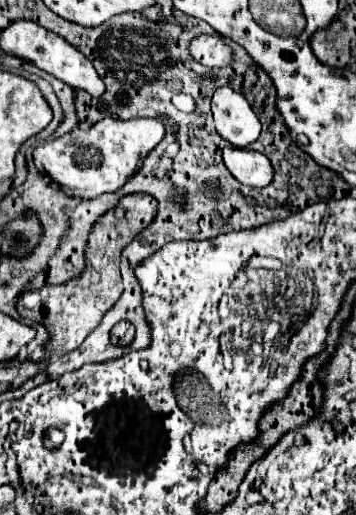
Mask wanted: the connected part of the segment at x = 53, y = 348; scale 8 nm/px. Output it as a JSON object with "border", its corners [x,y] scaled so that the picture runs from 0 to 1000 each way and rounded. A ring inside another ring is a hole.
{"border":[[[354,377],[337,384],[337,392],[303,408],[270,435],[258,439],[247,454],[247,474],[242,474],[242,517],[230,532],[208,544],[191,544],[163,555],[124,555],[101,563],[112,575],[112,586],[96,598],[73,598],[62,583],[51,583],[45,602],[67,617],[90,621],[118,621],[118,629],[135,637],[140,660],[124,672],[124,691],[118,699],[96,703],[90,695],[51,699],[45,707],[135,707],[146,691],[180,691],[185,683],[213,680],[242,652],[287,625],[292,610],[331,586],[348,555],[337,540],[337,489],[348,485],[354,474],[371,470],[371,462],[410,443],[427,423],[438,419],[438,388],[421,377]]]}

